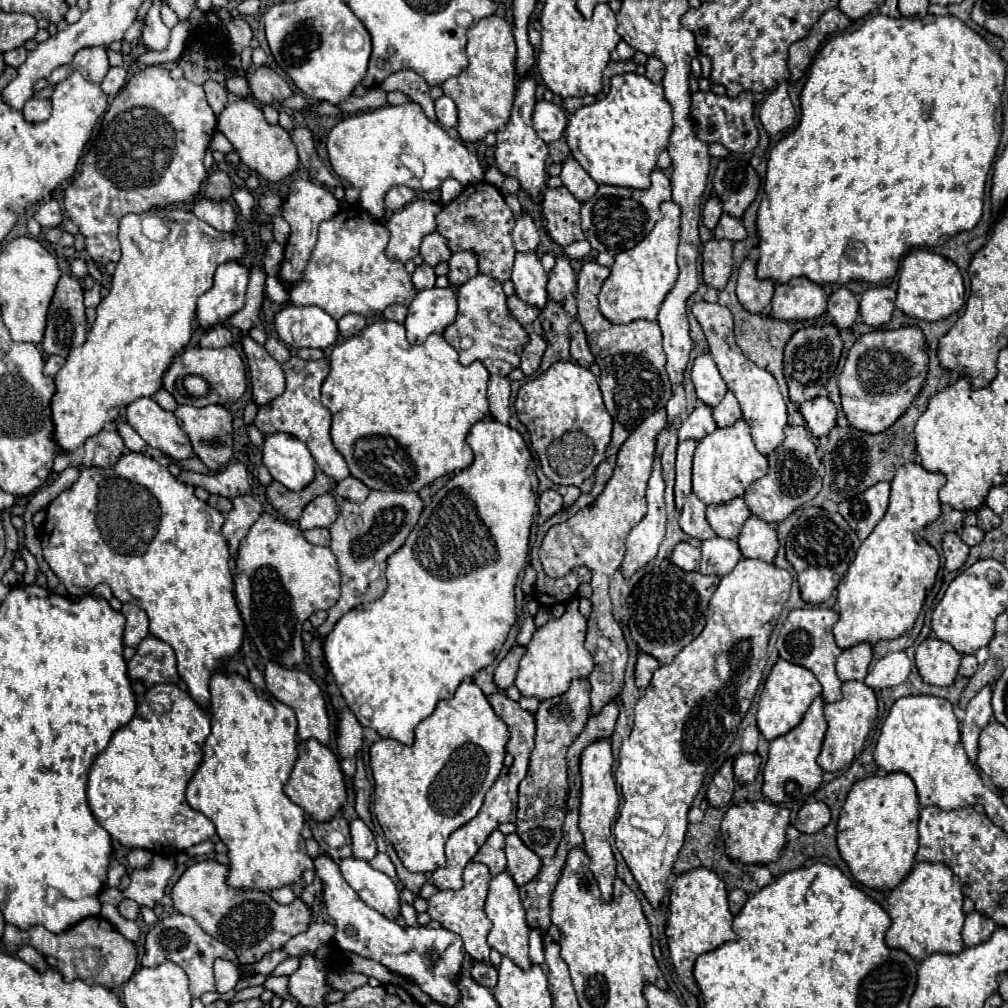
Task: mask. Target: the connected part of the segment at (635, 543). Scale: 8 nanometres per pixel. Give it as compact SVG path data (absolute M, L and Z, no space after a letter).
M659 453L655 455L653 473L647 487L647 515L639 521L631 533L627 535L627 553L621 565L621 573L629 579L639 567L645 567L659 549L659 543L665 537L665 501L663 501L663 477L661 477L661 463Z

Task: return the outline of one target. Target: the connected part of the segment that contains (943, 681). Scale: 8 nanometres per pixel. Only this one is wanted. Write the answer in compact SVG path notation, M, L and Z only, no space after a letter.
M935 637L925 639L915 651L915 665L925 683L947 687L955 681L961 655L945 641Z

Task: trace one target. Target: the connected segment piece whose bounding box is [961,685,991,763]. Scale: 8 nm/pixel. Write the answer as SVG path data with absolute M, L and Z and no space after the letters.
M985 685L967 705L967 715L961 723L961 741L967 751L967 757L975 763L977 757L977 737L981 729L989 723L991 719L991 685Z

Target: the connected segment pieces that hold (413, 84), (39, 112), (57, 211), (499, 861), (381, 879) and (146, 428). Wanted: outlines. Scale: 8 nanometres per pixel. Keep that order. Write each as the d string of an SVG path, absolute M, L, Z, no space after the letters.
M407 69L397 71L397 73L391 73L381 83L381 89L385 89L385 91L403 91L411 101L415 101L415 103L421 105L421 109L425 111L425 115L429 117L429 121L437 123L433 101L429 97L429 85L417 73L407 71Z
M31 97L25 107L23 107L23 115L27 121L45 121L51 115L51 101L49 99L37 99Z
M55 199L43 203L37 211L35 211L35 221L43 227L43 229L49 229L49 227L57 227L61 221L63 221L63 215L61 215L61 207Z
M495 831L483 843L483 847L473 857L473 861L487 865L491 869L491 875L497 875L497 873L507 869L507 861L505 861L505 851L503 849L505 849L505 835Z
M355 857L341 859L339 869L345 881L369 907L377 909L389 919L393 919L399 913L399 891L385 873L375 871L367 861Z
M141 397L125 407L127 423L141 435L141 439L161 449L175 461L193 455L189 437L179 427L177 417L171 411L161 409L151 397Z

